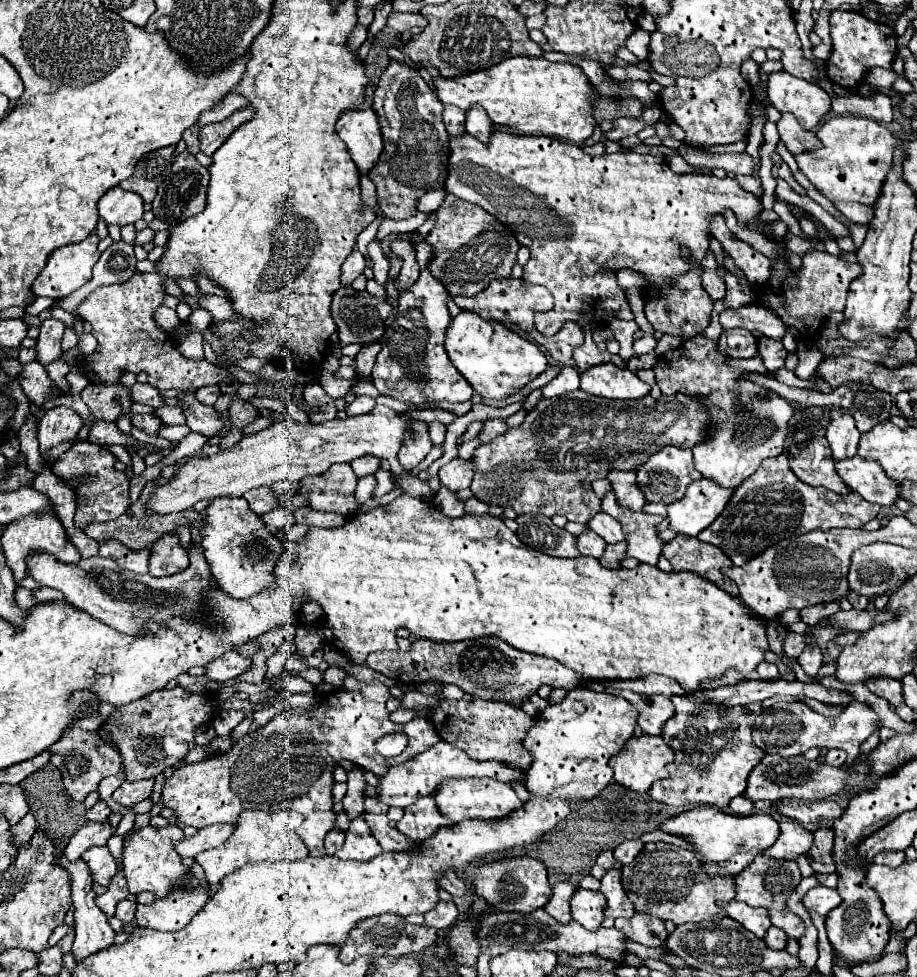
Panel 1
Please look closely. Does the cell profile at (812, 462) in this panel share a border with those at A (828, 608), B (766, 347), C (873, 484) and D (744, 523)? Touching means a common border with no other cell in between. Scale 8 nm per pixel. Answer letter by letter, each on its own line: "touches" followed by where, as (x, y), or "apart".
A: apart
B: apart
C: touches (841, 477)
D: touches (815, 485)

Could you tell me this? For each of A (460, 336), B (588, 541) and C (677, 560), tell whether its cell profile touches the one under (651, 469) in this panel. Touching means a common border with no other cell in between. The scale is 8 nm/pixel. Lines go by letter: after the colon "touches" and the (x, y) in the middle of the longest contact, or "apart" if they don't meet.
A: apart
B: apart
C: apart

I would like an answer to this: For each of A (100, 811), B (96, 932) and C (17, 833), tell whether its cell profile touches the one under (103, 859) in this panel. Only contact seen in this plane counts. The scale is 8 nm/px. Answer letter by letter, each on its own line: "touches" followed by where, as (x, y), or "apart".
A: apart
B: touches (88, 869)
C: apart

